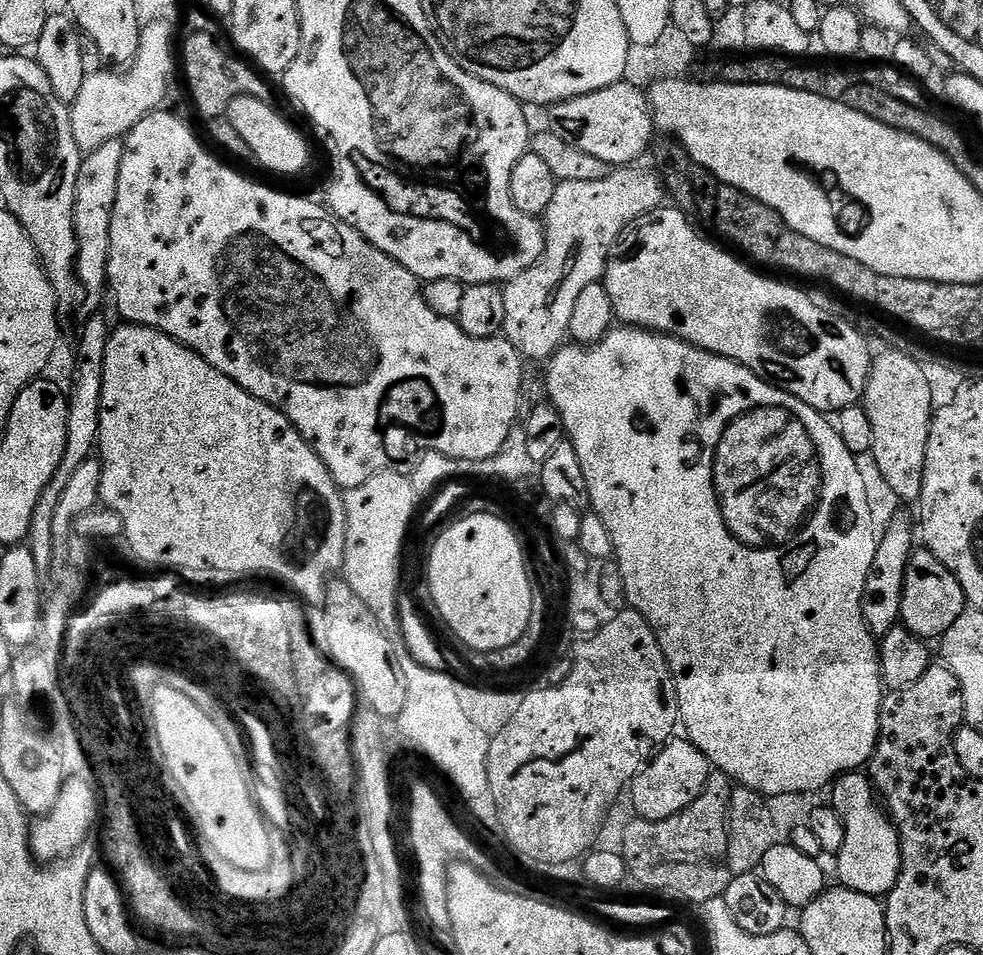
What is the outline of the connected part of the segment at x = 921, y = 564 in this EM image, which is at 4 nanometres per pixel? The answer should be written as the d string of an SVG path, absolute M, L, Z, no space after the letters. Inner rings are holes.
M927 550L913 551L906 578L904 579L904 593L902 594L902 610L900 618L903 627L909 628L915 636L919 636L925 642L942 638L958 622L958 618L966 611L964 591L946 566L934 558L934 554Z

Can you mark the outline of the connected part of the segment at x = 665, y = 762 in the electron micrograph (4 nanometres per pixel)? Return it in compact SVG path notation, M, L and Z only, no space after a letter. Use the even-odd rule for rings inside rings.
M687 738L669 740L645 763L630 785L637 817L642 820L674 818L674 814L686 810L690 802L700 797L713 771L712 764L702 750L695 748Z

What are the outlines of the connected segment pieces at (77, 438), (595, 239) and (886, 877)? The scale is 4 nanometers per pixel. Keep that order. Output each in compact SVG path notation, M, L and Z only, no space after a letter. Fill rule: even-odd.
M100 312L91 313L86 319L76 364L72 378L72 392L70 388L67 420L67 446L59 470L64 476L74 476L75 470L83 462L91 459L98 444L100 433L100 408L102 394L102 374L105 370L106 342L109 340L112 328Z
M622 166L598 182L559 181L553 201L547 207L544 218L544 254L539 263L509 281L503 289L506 318L502 329L504 338L514 346L527 361L546 362L559 352L569 337L570 317L582 291L603 279L611 260L614 246L624 230L644 217L651 215L663 205L666 190L663 181L655 174L638 171L638 168Z
M863 771L847 772L831 785L830 806L846 826L846 842L842 842L842 850L834 856L836 872L840 875L839 883L858 894L887 897L898 882L902 866L900 833L882 807L872 781Z

